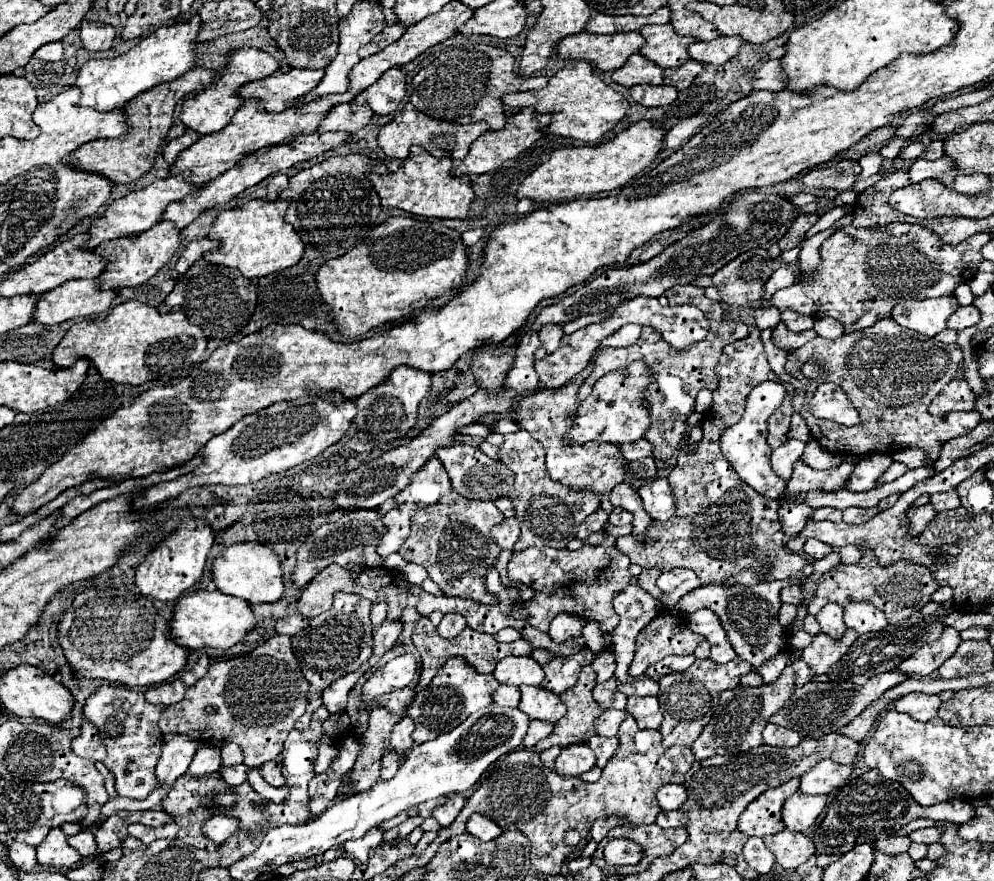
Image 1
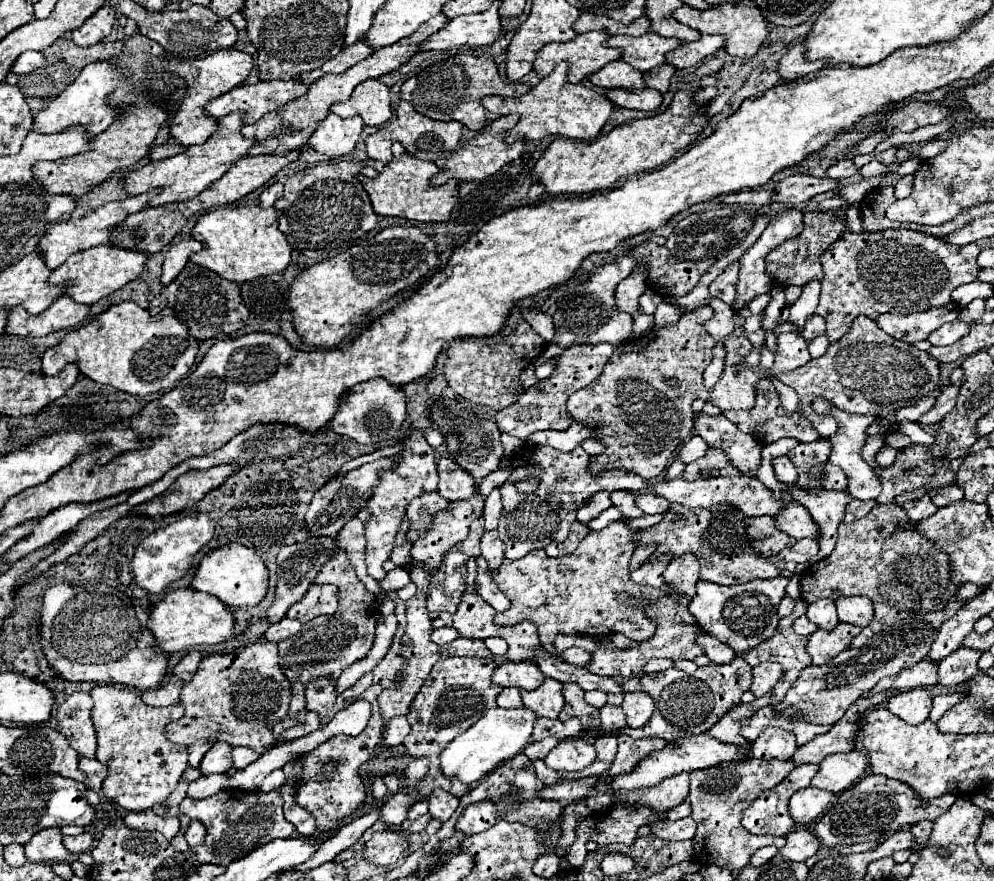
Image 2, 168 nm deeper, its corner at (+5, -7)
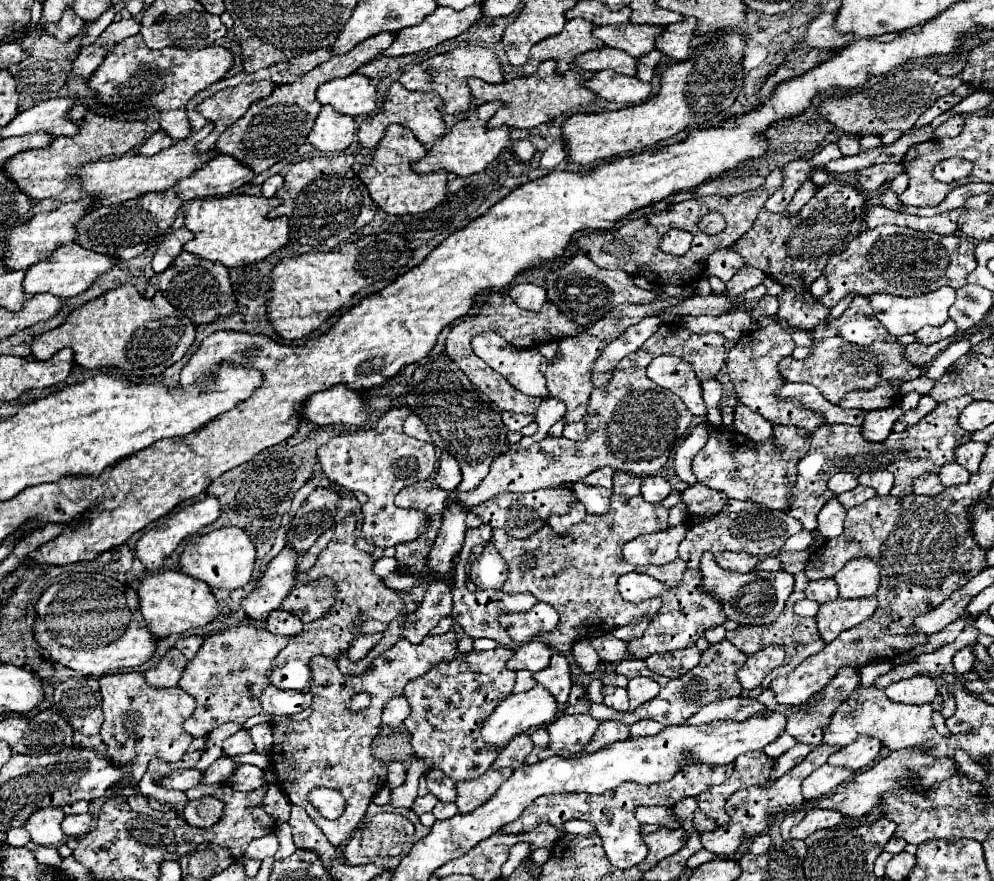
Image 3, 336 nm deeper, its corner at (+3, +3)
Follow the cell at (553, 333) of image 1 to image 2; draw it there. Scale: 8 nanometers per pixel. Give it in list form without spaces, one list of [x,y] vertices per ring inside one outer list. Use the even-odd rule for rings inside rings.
[[[524,309],[522,315],[524,315],[524,319],[530,323],[530,327],[532,327],[546,343],[552,343],[552,339],[554,339],[554,325],[552,325],[552,317],[550,317],[550,315],[538,313],[538,311],[532,311],[532,309]]]

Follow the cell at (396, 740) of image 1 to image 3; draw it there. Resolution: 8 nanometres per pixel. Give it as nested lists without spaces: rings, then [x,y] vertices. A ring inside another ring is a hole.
[[[394,697],[384,705],[382,723],[388,727],[400,727],[402,721],[408,717],[408,713],[410,713],[408,701],[404,697]]]

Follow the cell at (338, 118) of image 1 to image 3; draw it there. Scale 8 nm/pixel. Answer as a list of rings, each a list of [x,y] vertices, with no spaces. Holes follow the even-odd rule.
[[[324,105],[308,135],[308,141],[322,153],[340,153],[350,147],[350,143],[354,141],[354,133],[354,117],[340,115],[332,107]]]

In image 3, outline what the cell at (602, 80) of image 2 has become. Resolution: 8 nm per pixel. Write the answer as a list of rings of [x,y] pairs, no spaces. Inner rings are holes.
[[[600,47],[588,53],[580,53],[576,57],[576,65],[586,71],[612,69],[622,75],[636,75],[636,59],[620,49],[610,49],[610,47]]]

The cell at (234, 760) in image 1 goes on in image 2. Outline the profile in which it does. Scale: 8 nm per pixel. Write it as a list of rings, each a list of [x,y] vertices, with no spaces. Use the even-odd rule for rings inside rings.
[[[234,747],[232,749],[232,765],[234,769],[242,769],[246,765],[250,765],[252,761],[256,761],[260,755],[248,747]]]

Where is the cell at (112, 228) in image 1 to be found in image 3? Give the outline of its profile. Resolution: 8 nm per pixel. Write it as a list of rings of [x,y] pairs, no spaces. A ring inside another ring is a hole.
[[[90,197],[70,201],[70,203],[60,205],[54,211],[38,213],[28,223],[24,223],[20,227],[14,227],[10,231],[10,237],[8,237],[8,241],[4,245],[4,251],[2,251],[2,265],[6,265],[6,269],[10,269],[10,271],[20,271],[20,269],[24,271],[32,263],[46,259],[58,245],[72,243],[76,239],[76,223],[88,213],[90,203],[92,203]]]

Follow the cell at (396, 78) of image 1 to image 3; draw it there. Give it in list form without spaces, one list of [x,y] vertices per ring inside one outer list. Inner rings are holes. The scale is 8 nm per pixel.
[[[352,73],[342,79],[332,79],[316,89],[316,99],[322,105],[332,105],[338,113],[358,117],[368,115],[376,107],[376,87],[368,77]]]

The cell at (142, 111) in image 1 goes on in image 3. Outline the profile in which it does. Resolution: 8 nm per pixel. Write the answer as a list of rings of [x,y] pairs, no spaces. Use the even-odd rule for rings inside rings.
[[[80,105],[80,117],[74,117],[74,111],[68,111],[68,119],[76,121],[78,133],[74,137],[54,137],[48,147],[40,149],[28,149],[20,155],[14,155],[4,167],[8,179],[14,179],[20,191],[24,191],[32,201],[42,201],[48,197],[56,197],[64,191],[64,187],[74,177],[74,169],[82,167],[84,163],[100,161],[106,157],[120,157],[126,155],[132,147],[140,145],[144,139],[144,121],[122,121],[122,119],[110,119],[100,117]]]

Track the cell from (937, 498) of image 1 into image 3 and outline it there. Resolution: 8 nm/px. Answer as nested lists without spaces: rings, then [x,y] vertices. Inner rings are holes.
[[[956,461],[952,463],[946,463],[942,469],[940,469],[940,479],[946,487],[952,487],[952,485],[960,485],[960,483],[968,483],[970,479],[970,473],[960,467]]]

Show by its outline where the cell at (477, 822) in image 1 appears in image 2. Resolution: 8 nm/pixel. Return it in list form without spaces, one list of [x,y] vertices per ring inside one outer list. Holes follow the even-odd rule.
[[[482,801],[482,803],[472,803],[464,809],[462,817],[456,823],[456,831],[462,831],[466,835],[482,833],[490,829],[490,825],[496,823],[496,809],[494,803]]]

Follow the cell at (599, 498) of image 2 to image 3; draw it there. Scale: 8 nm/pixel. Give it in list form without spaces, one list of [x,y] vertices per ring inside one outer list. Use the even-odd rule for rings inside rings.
[[[600,467],[596,471],[592,471],[592,475],[586,475],[586,479],[582,483],[586,485],[602,485],[602,487],[612,487],[612,467]]]

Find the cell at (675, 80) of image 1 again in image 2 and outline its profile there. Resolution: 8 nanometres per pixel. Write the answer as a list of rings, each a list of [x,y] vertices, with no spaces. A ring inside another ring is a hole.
[[[666,63],[666,65],[654,67],[652,71],[646,71],[644,81],[646,81],[646,87],[658,89],[660,93],[666,93],[670,89],[670,83],[672,83],[674,75],[676,75],[676,69]]]

